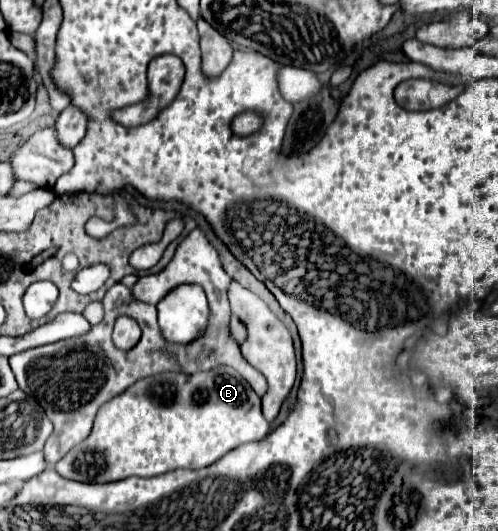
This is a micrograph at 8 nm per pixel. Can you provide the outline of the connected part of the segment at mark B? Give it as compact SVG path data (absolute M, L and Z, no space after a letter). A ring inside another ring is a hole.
M215 368L211 372L197 372L195 376L187 376L187 374L179 374L179 372L163 372L151 378L143 378L137 384L133 384L131 388L127 388L127 392L115 396L113 400L109 400L107 404L103 404L97 412L91 436L87 440L83 440L83 444L77 444L75 448L71 448L71 452L67 452L67 456L63 456L57 464L55 470L69 480L77 480L77 482L117 482L129 476L141 476L141 478L151 478L151 476L159 476L177 468L205 468L211 466L215 460L219 460L221 456L225 456L229 450L245 444L245 442L255 442L261 440L269 434L269 422L265 420L265 416L261 414L261 398L255 394L255 390L249 386L249 382L233 368Z

